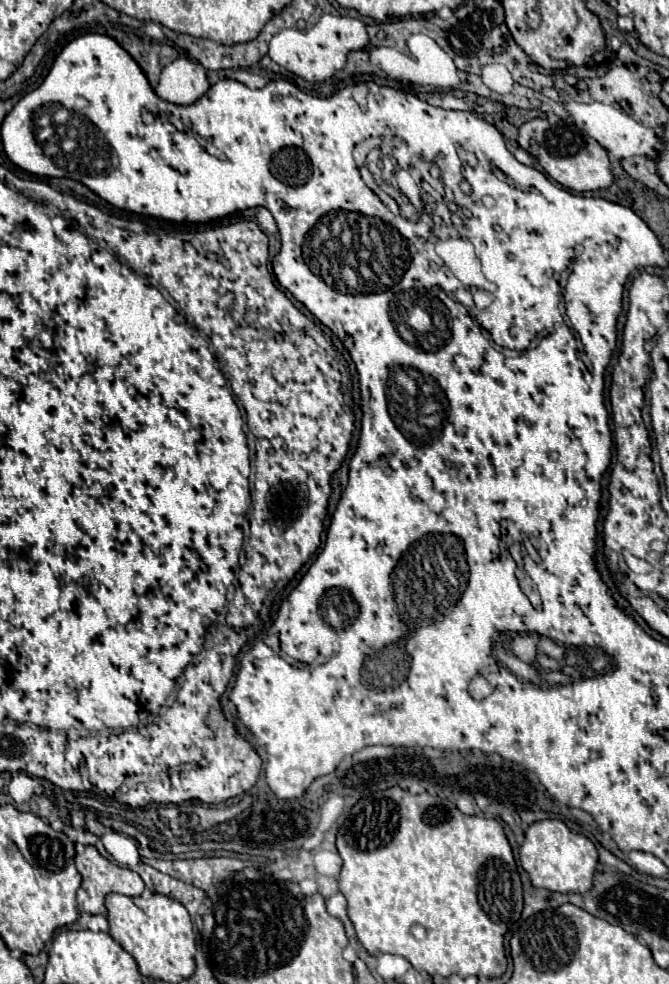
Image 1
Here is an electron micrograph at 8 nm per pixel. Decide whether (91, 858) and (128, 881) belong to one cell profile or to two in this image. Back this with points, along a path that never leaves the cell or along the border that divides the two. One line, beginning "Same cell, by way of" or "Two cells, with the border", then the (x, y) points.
Same cell, by way of (111, 870)

